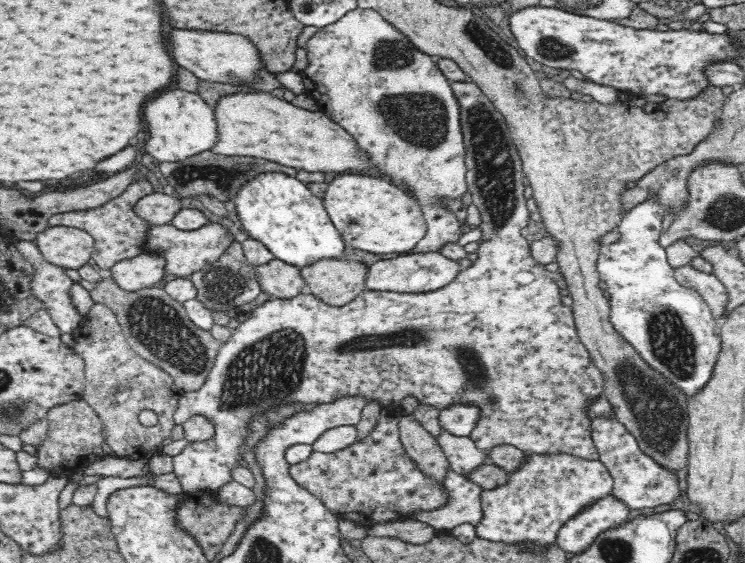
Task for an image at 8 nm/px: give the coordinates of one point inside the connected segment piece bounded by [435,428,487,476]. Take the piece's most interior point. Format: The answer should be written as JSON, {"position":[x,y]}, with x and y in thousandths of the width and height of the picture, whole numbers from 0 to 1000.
{"position":[621,810]}

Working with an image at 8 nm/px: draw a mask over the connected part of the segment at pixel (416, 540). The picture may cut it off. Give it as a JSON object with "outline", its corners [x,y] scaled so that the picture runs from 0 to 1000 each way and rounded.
{"outline":[[[541,922],[534,927],[518,927],[518,931],[505,931],[490,938],[493,948],[509,954],[529,954],[552,966],[569,966],[577,963],[580,950],[587,940],[572,927],[561,922]]]}

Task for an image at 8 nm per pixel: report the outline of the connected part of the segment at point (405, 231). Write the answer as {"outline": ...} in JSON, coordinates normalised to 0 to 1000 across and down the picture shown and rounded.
{"outline":[[[454,307],[439,327],[432,353],[451,403],[472,440],[502,451],[541,449],[556,442],[572,416],[573,401],[561,362],[523,320],[491,307]]]}

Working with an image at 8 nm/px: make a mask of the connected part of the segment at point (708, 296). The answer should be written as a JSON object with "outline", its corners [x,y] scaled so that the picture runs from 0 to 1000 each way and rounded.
{"outline":[[[926,469],[907,476],[903,485],[913,504],[930,512],[945,531],[961,567],[966,565],[974,540],[974,512],[957,485],[944,485]]]}

